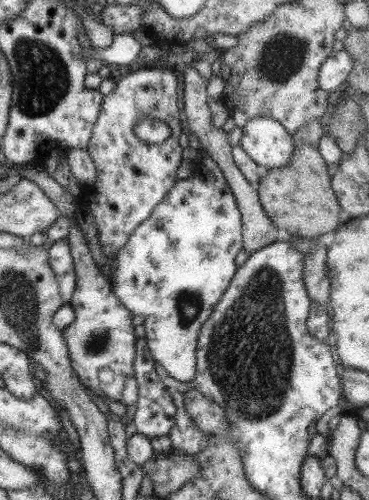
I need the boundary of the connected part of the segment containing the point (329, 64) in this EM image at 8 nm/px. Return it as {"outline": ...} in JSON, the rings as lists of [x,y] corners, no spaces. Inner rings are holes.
{"outline":[[[335,47],[331,55],[320,64],[319,75],[317,75],[319,89],[332,92],[335,87],[347,81],[351,69],[353,69],[351,56],[345,50]]]}

